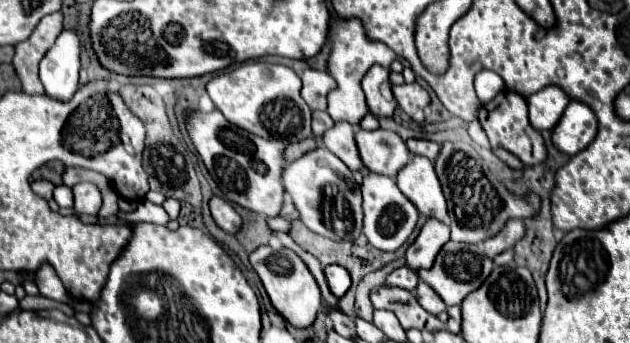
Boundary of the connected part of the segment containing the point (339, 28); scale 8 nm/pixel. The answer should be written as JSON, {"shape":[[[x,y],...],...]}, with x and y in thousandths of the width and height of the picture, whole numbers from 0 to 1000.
{"shape":[[[532,50],[525,61],[522,79],[522,114],[529,125],[529,149],[522,160],[522,213],[532,224],[535,236],[535,259],[522,271],[522,312],[519,329],[532,347],[532,353],[551,353],[560,370],[570,370],[573,347],[583,335],[583,306],[579,306],[579,277],[573,265],[573,230],[583,213],[583,201],[595,184],[608,190],[617,201],[617,190],[630,172],[638,178],[641,195],[651,195],[649,184],[627,160],[624,149],[617,149],[608,125],[592,125],[579,108],[579,85],[573,79],[570,55],[538,55]]]}

